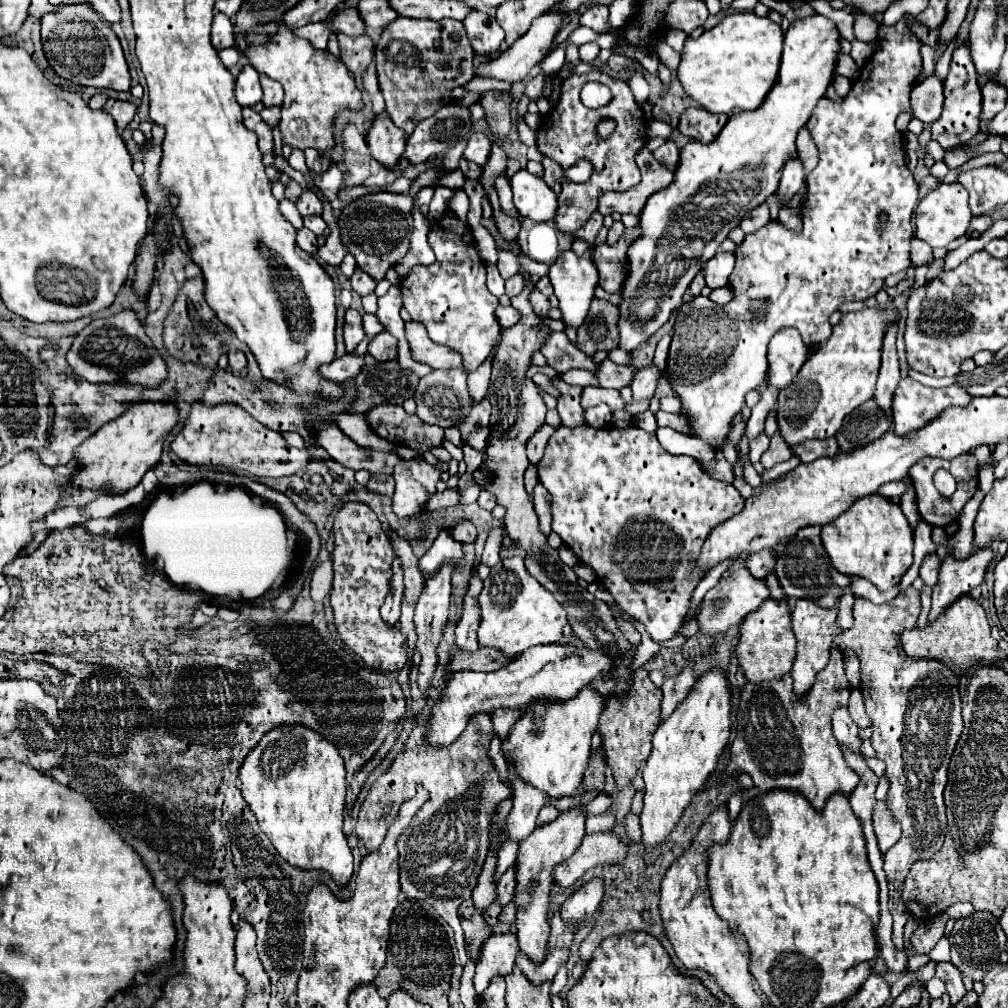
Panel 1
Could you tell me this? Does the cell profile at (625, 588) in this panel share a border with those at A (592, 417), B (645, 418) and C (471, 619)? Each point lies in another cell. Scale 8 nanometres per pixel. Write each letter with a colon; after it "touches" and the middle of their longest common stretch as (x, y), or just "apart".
A: touches (597, 428)
B: touches (643, 428)
C: apart

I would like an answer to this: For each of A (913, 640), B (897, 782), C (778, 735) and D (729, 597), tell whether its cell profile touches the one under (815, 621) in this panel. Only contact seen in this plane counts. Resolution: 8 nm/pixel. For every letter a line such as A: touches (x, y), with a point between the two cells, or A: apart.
A: apart
B: touches (835, 636)
C: touches (814, 680)
D: apart

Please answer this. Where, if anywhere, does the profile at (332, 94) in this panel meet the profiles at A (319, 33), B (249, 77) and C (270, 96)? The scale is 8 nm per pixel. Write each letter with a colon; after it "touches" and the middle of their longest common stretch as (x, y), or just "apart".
A: touches (307, 40)
B: touches (252, 66)
C: touches (279, 82)

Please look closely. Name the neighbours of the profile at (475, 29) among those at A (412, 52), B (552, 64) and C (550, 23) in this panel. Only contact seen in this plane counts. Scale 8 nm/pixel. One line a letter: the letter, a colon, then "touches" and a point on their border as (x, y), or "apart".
A: touches (467, 37)
B: apart
C: touches (493, 56)

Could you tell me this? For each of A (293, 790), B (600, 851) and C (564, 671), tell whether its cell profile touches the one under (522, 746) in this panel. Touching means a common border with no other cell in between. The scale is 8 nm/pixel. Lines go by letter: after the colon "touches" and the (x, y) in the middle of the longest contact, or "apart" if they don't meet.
A: apart
B: apart
C: touches (556, 700)

